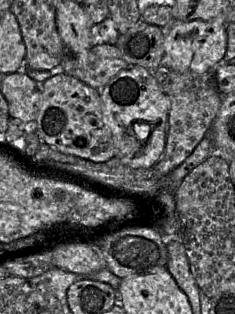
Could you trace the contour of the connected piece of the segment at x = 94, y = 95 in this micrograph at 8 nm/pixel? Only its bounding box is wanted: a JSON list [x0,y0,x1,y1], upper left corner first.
[36,74,116,163]

